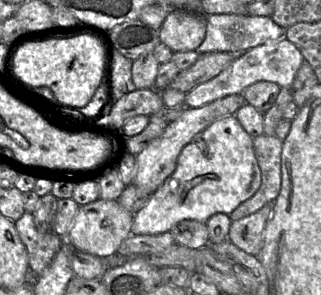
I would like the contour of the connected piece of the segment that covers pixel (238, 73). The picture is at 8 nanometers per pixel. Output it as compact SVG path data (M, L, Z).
M285 37L256 46L237 54L233 62L216 77L188 92L184 105L197 108L228 95L242 94L245 88L259 81L270 81L280 87L290 88L303 61L304 57L299 49Z

